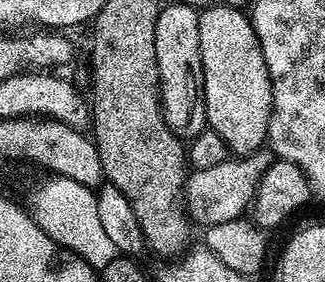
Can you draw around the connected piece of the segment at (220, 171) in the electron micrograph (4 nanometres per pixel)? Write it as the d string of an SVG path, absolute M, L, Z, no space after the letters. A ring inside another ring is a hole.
M258 150L237 158L227 158L210 168L193 171L184 187L184 206L187 215L202 226L226 223L241 217L251 207L258 182L272 161L269 151ZM198 221L198 222L197 222Z

